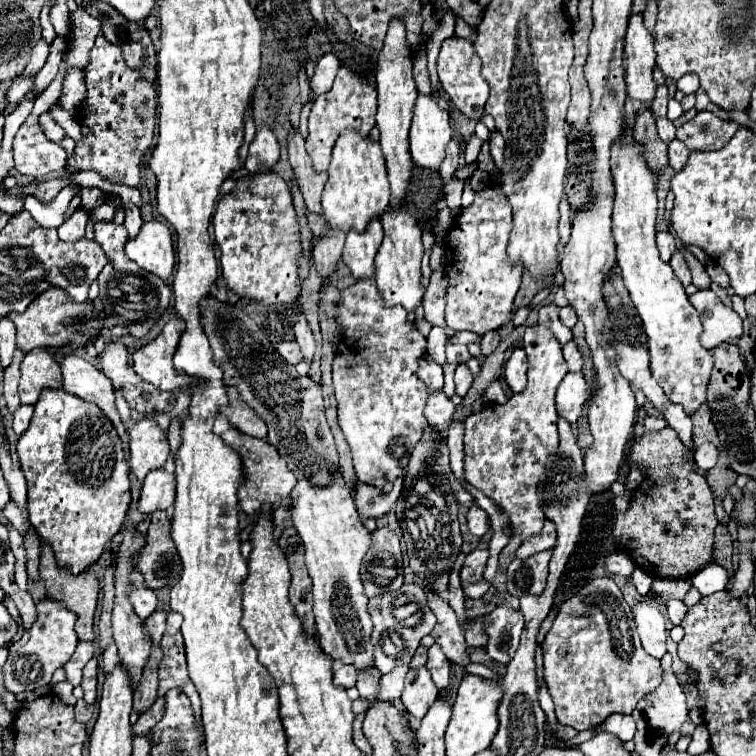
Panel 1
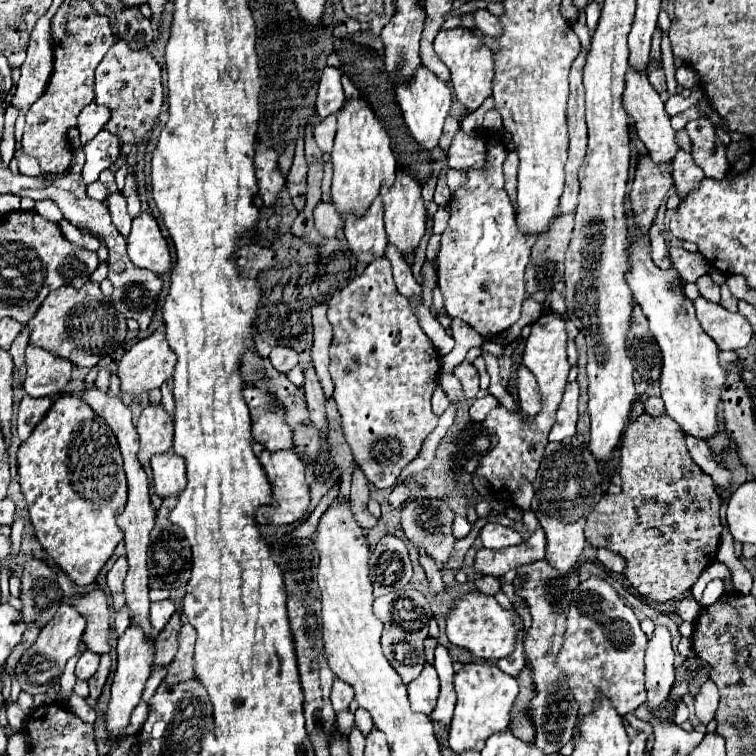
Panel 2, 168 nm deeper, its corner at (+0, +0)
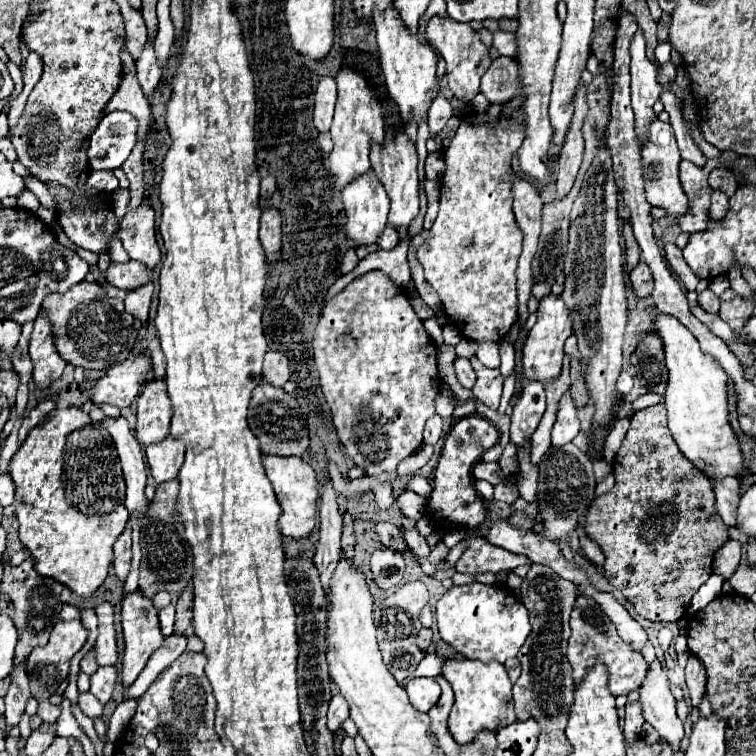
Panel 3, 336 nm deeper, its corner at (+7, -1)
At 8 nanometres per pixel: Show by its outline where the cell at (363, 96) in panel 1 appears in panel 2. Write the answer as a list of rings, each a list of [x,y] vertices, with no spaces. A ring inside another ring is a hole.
[[[331,114],[327,118],[323,118],[317,128],[315,128],[315,142],[321,148],[321,152],[327,156],[333,148],[333,138],[335,138],[335,120],[337,114]]]

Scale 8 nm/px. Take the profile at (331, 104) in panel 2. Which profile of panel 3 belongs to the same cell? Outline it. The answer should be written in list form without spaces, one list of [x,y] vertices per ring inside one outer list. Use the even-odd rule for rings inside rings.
[[[324,77],[316,89],[316,105],[314,105],[314,125],[320,133],[330,131],[334,103],[336,103],[336,81],[334,77]]]

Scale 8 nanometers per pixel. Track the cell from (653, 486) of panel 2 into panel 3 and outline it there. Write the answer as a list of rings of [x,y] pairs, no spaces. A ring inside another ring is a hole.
[[[658,403],[654,407],[648,407],[648,409],[642,409],[642,411],[636,411],[632,415],[632,423],[630,423],[630,429],[622,441],[622,447],[620,451],[616,453],[614,457],[614,465],[612,465],[612,473],[614,473],[614,479],[616,479],[616,485],[612,487],[612,491],[600,495],[594,499],[594,505],[590,507],[588,515],[586,515],[586,533],[592,541],[596,541],[600,545],[600,549],[604,551],[606,555],[606,563],[604,563],[604,577],[634,605],[636,613],[642,617],[642,619],[648,619],[648,621],[678,621],[680,617],[684,617],[686,609],[690,607],[690,601],[692,601],[692,595],[708,581],[708,577],[712,575],[712,559],[714,559],[714,553],[724,547],[726,541],[730,541],[728,537],[728,527],[724,525],[722,517],[716,513],[714,509],[714,493],[712,493],[712,485],[710,481],[706,479],[706,475],[698,475],[698,471],[694,471],[694,467],[690,467],[690,463],[686,463],[686,459],[682,459],[682,453],[678,451],[678,445],[674,443],[674,437],[670,435],[670,429],[668,429],[668,423],[666,423],[666,407],[664,403]]]

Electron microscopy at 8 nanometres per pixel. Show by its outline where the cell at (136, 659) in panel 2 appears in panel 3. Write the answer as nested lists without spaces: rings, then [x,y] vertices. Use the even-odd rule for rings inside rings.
[[[140,589],[126,593],[122,599],[122,629],[124,629],[124,641],[126,641],[124,663],[122,663],[122,685],[130,687],[140,675],[140,671],[144,669],[144,665],[148,663],[150,655],[164,641],[164,635],[160,631],[160,621],[158,621],[158,609],[152,605],[152,599],[142,595]]]

